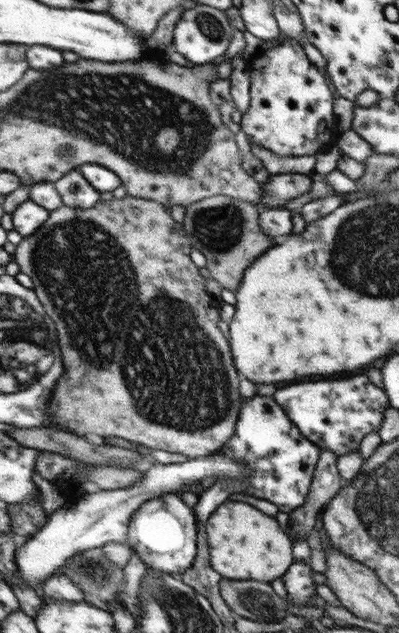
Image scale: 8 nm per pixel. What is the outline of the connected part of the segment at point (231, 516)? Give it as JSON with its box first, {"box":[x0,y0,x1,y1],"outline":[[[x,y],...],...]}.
{"box":[208,503,291,584],"outline":[[[223,503],[208,519],[211,565],[227,579],[251,579],[269,584],[291,565],[291,543],[279,531],[275,519],[259,513],[245,503]]]}

